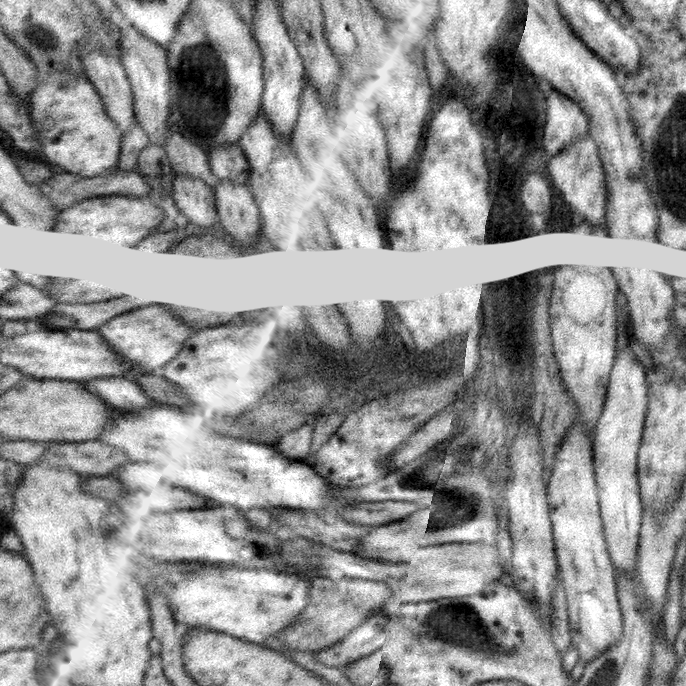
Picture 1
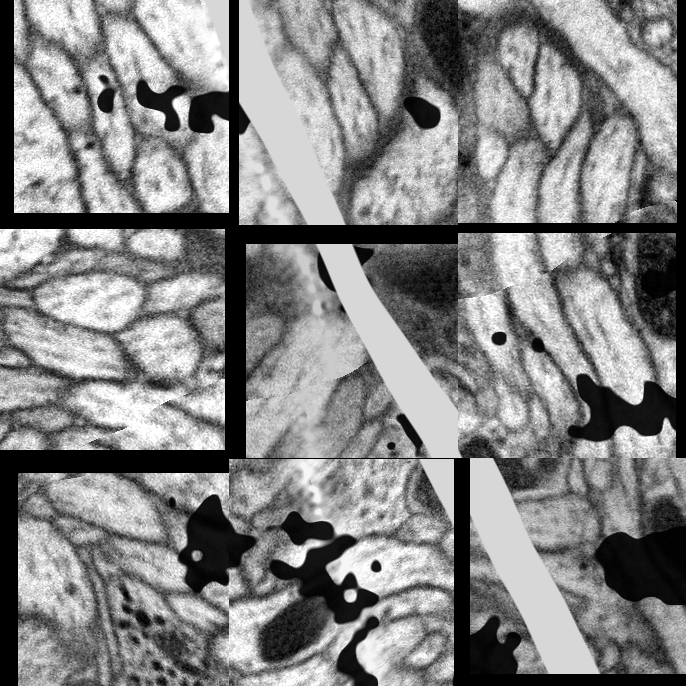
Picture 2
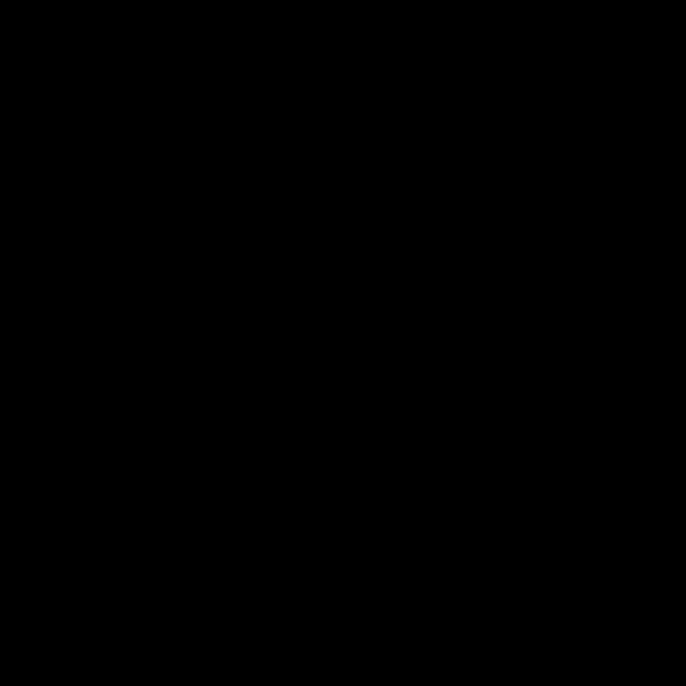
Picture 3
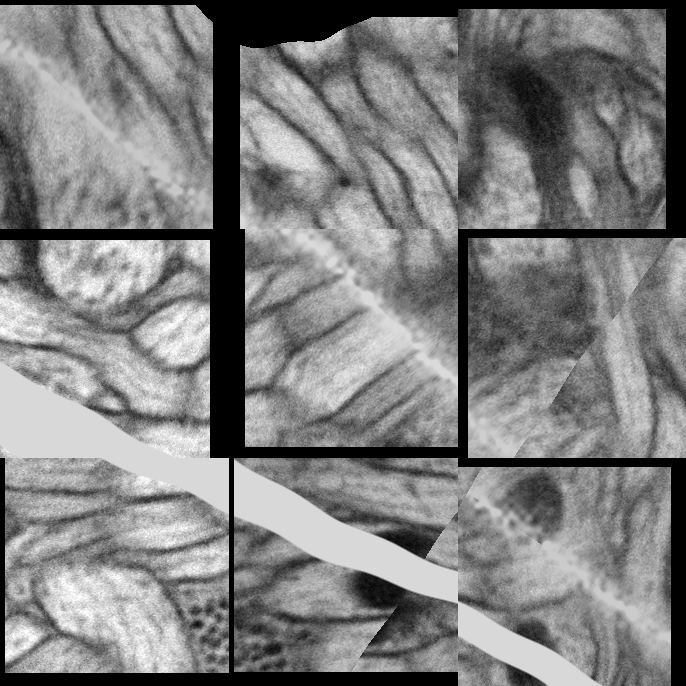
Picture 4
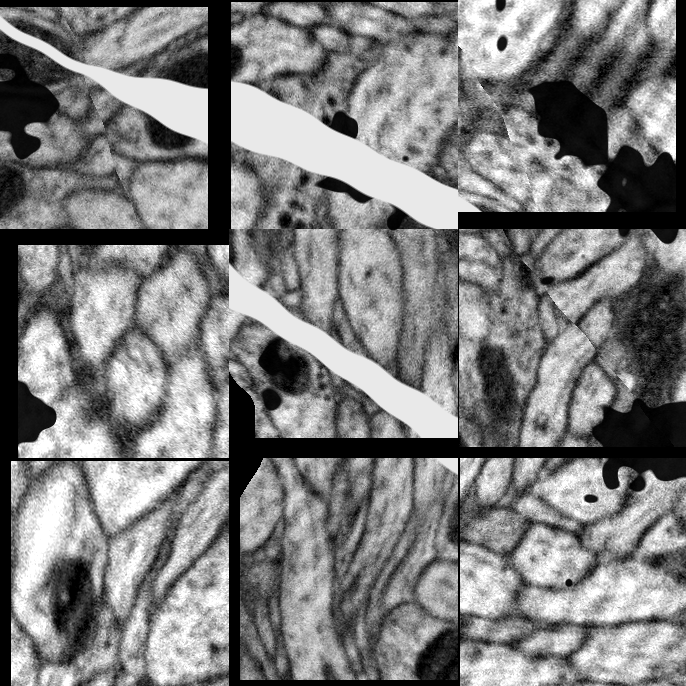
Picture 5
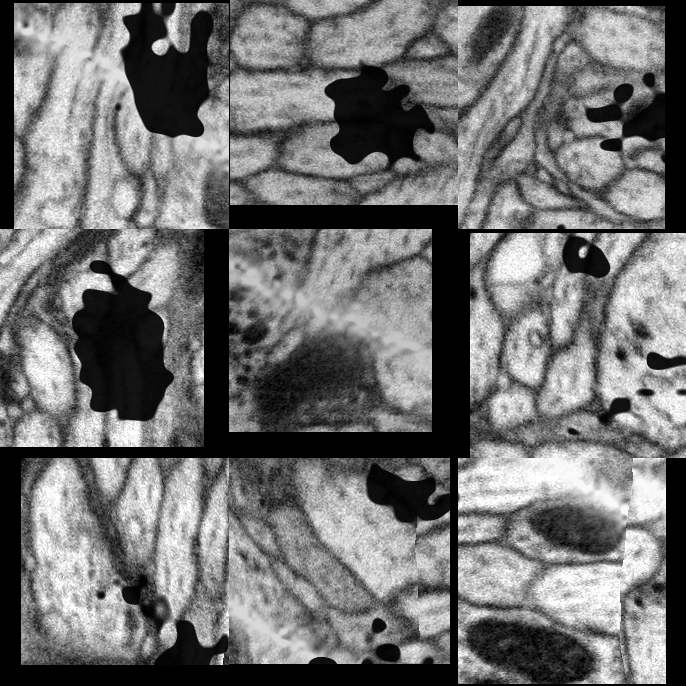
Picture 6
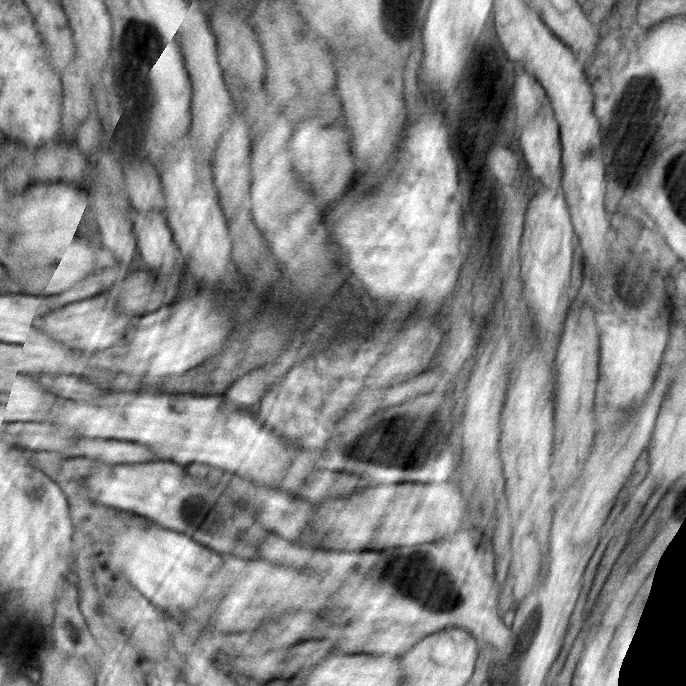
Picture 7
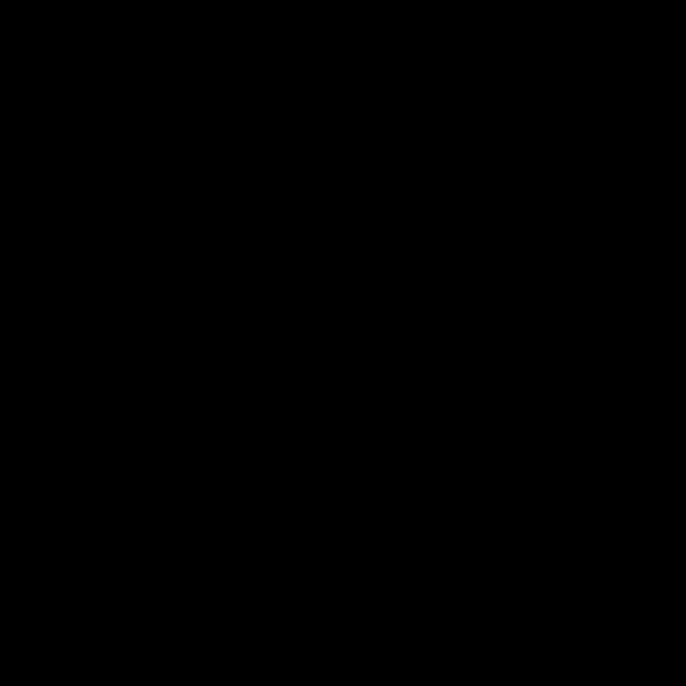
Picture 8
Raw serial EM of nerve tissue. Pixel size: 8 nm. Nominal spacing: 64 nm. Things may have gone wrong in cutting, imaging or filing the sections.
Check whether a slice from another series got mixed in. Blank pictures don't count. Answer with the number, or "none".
none

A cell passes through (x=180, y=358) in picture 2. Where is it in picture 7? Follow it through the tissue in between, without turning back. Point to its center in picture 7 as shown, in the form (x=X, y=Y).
(x=88, y=327)

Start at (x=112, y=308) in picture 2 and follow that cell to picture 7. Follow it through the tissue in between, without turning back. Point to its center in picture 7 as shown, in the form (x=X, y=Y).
(x=55, y=226)

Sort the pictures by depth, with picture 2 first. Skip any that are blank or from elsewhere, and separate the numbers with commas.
2, 6, 4, 5, 7, 1

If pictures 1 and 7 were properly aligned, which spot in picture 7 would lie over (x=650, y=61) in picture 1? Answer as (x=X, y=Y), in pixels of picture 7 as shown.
(x=607, y=47)

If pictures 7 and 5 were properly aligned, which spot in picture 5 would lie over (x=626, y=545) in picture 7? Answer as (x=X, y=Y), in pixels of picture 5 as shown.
(x=250, y=595)

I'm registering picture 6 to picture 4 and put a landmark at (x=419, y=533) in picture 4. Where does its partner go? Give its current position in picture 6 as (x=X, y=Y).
(x=562, y=509)

